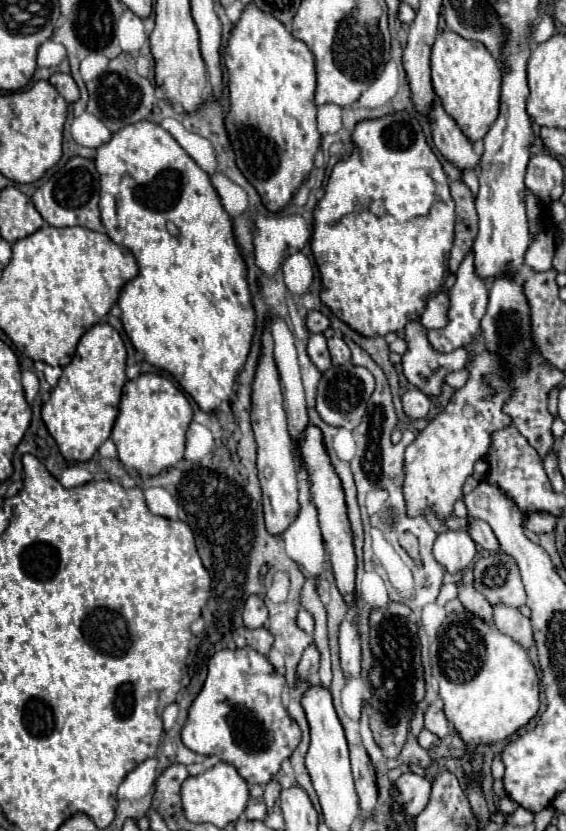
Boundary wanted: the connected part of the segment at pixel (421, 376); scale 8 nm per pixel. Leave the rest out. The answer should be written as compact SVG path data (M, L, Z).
M413 320L405 326L405 342L407 352L403 354L403 374L427 396L437 396L441 392L445 374L463 370L467 364L465 348L459 348L451 354L433 350L427 340L427 330L419 320Z

